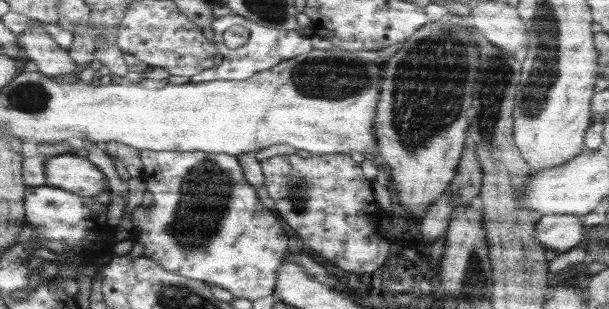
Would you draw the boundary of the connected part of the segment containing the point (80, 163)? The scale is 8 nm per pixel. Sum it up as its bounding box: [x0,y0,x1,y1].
[45,154,110,197]

